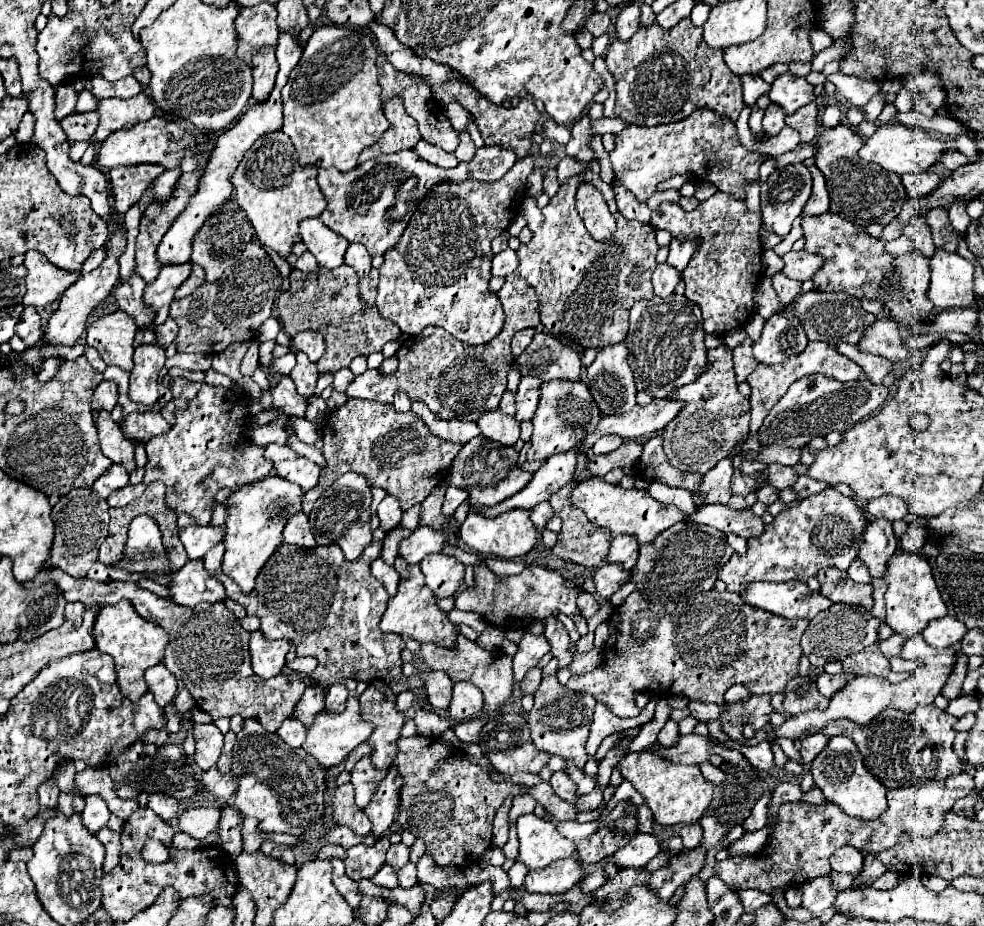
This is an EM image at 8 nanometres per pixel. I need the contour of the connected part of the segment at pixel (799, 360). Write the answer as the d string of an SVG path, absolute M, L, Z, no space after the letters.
M809 342L807 348L785 360L781 366L767 366L767 364L759 364L751 374L749 374L749 386L751 386L751 436L749 440L743 444L743 450L741 450L741 458L745 458L749 452L759 452L763 446L759 442L759 428L765 420L765 416L769 414L769 410L777 404L777 400L789 390L789 386L803 378L803 376L809 376L809 374L823 374L823 376L831 376L839 382L849 382L849 380L865 380L865 372L861 366L857 366L855 362L851 362L847 356L841 356L837 354L827 342Z

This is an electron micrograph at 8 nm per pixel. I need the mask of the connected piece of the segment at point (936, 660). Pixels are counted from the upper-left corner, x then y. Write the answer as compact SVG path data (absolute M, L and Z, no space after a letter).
M921 634L909 638L902 649L900 655L903 659L916 659L920 663L919 667L911 672L911 676L907 680L903 680L899 684L891 684L889 680L881 680L877 676L859 676L857 680L851 680L843 690L839 690L831 698L827 710L811 710L807 714L797 714L791 720L787 720L783 726L773 728L771 734L775 738L785 736L785 738L791 738L791 740L799 740L807 730L821 728L827 722L837 720L837 718L847 718L847 720L853 720L857 724L867 724L885 708L897 708L897 710L903 710L903 712L911 712L917 704L921 704L921 706L933 704L935 696L941 694L941 688L945 686L945 680L953 672L953 664L957 662L959 652L955 648L945 648L945 650L931 648L929 644L925 644L925 638Z

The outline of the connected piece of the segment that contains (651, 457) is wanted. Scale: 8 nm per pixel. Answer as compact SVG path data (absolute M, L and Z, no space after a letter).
M653 436L645 446L643 454L637 462L637 476L649 480L649 482L663 482L669 486L685 488L689 492L695 492L699 488L701 476L691 472L681 472L673 468L663 452L663 440L661 436Z

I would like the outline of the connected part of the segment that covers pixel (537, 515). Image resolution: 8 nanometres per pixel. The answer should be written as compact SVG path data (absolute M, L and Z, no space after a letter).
M541 502L539 506L535 506L535 508L531 510L531 522L533 522L535 528L539 528L539 530L545 528L545 522L547 522L549 518L553 518L553 510L551 510L549 502Z

